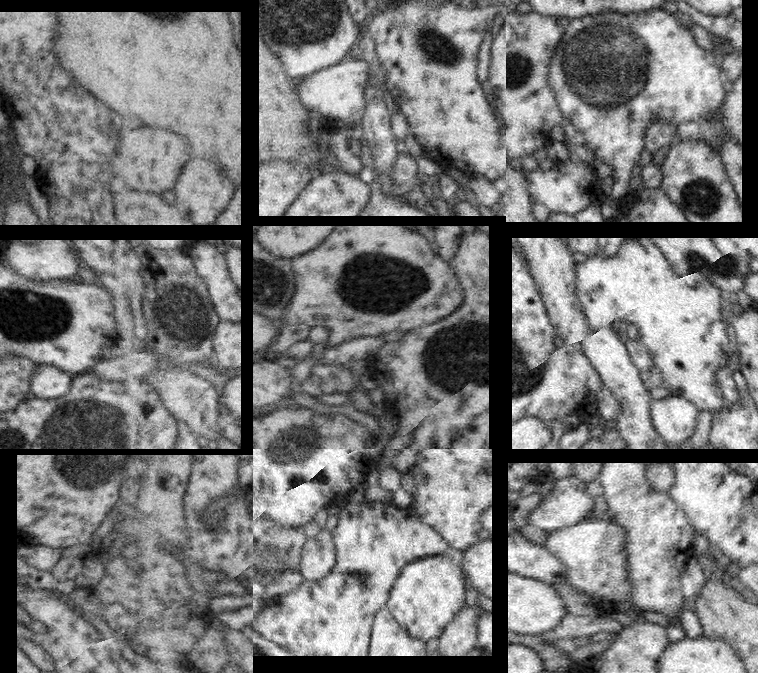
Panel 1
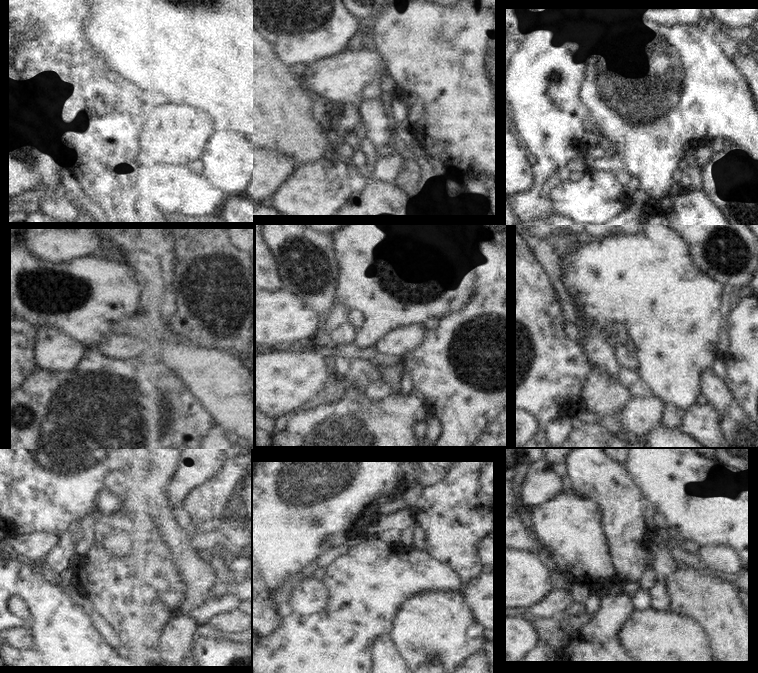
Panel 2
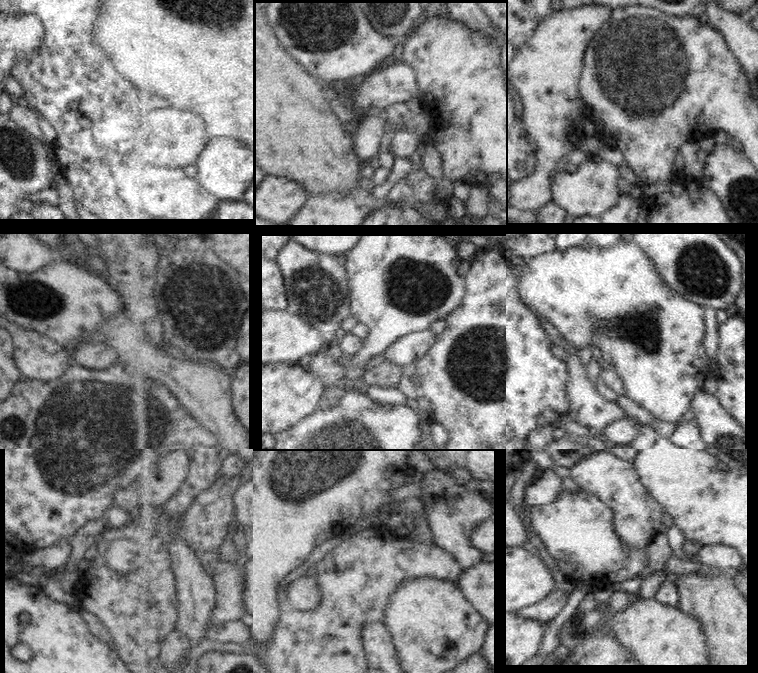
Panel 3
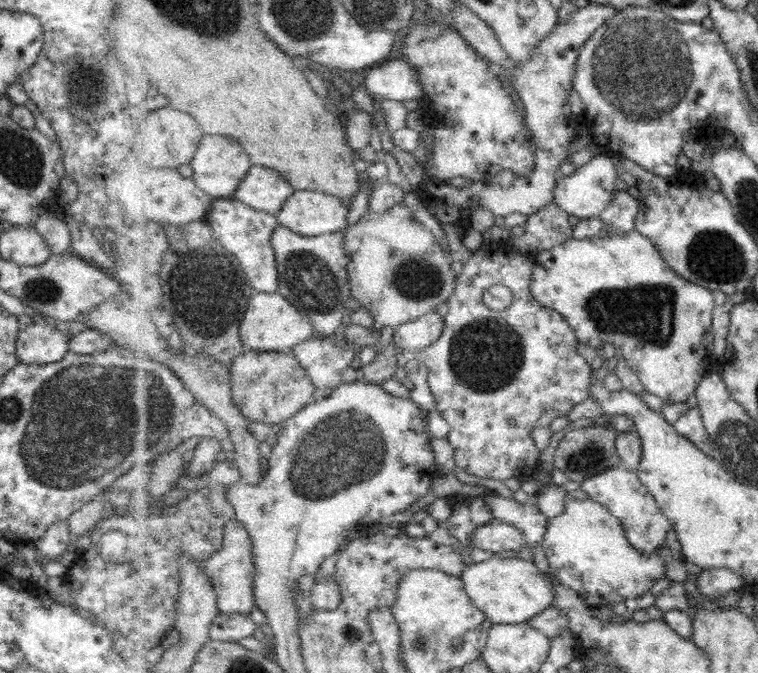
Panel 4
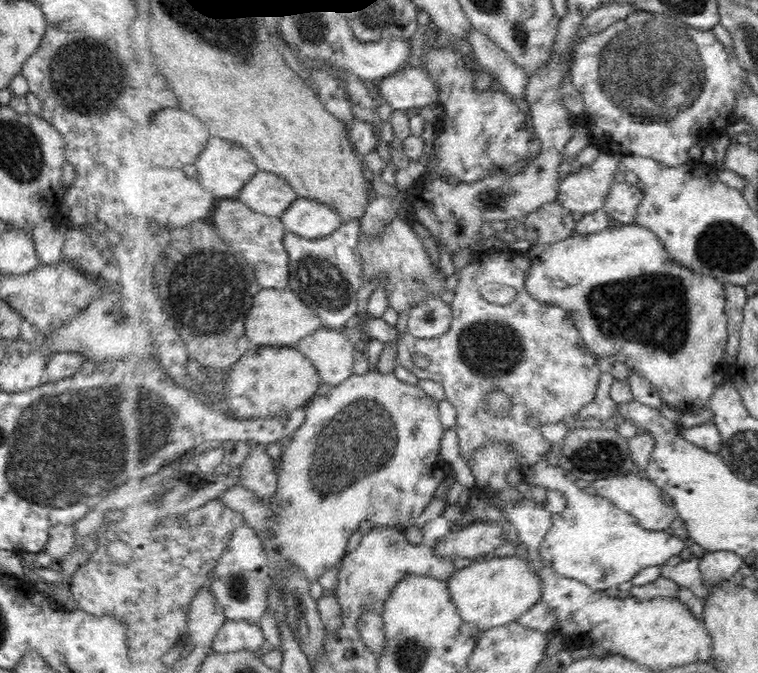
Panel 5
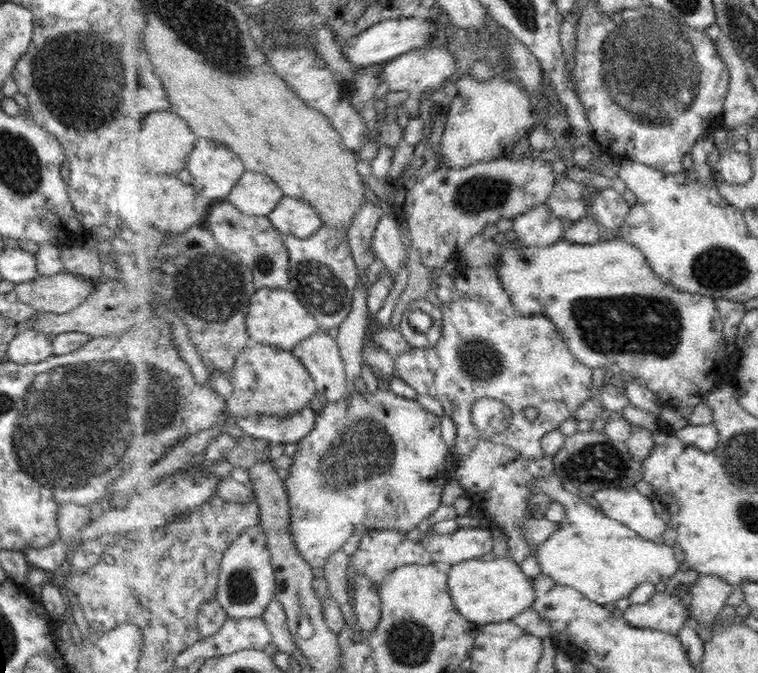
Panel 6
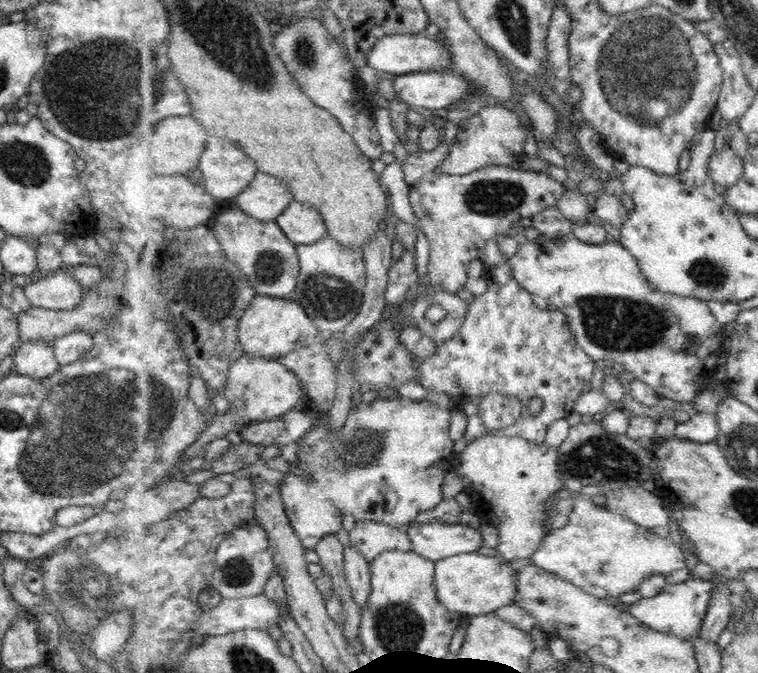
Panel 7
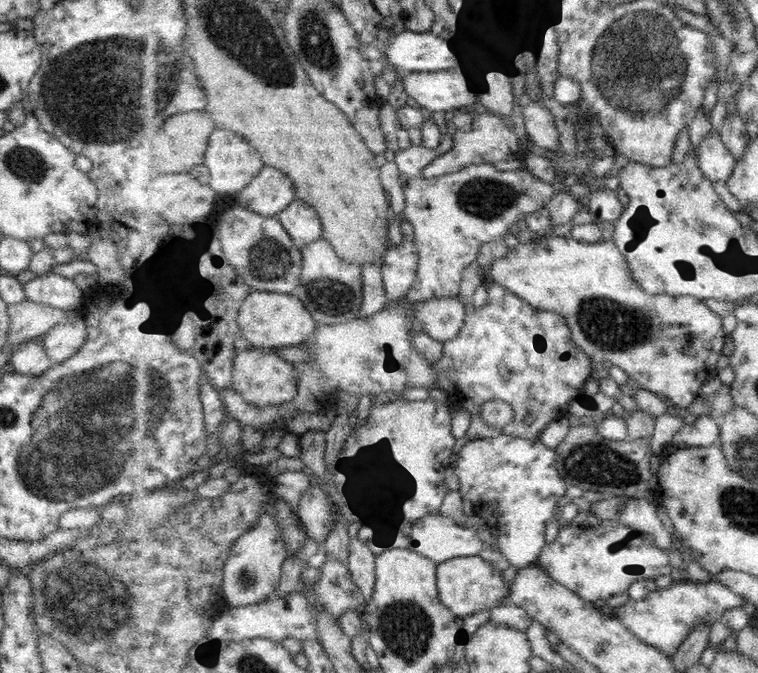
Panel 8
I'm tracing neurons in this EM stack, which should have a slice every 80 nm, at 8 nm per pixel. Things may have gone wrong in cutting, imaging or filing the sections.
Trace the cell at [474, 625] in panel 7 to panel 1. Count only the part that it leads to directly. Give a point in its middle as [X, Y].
[517, 663]

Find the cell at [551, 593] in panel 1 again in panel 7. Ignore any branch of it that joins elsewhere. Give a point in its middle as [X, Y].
[471, 584]

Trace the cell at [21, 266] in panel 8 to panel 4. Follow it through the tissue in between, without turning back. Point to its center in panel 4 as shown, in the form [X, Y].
[22, 245]

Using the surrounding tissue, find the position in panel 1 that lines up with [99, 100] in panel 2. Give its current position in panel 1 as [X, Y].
[77, 121]

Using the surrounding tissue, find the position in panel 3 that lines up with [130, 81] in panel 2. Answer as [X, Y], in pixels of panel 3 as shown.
[125, 83]

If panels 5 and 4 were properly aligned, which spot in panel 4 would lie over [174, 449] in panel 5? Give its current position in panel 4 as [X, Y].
[177, 436]

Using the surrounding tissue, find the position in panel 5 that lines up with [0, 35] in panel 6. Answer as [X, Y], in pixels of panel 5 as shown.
[10, 33]

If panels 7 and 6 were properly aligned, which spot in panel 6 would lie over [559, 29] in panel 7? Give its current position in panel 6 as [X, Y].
[564, 13]

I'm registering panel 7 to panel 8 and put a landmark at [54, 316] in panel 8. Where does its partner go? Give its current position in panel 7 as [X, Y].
[58, 322]

